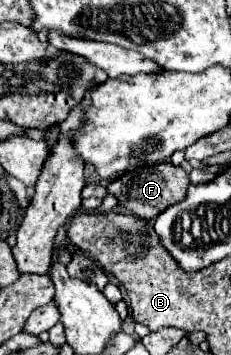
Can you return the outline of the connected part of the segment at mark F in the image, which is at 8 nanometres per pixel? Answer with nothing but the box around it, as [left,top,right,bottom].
[108,163,190,219]

